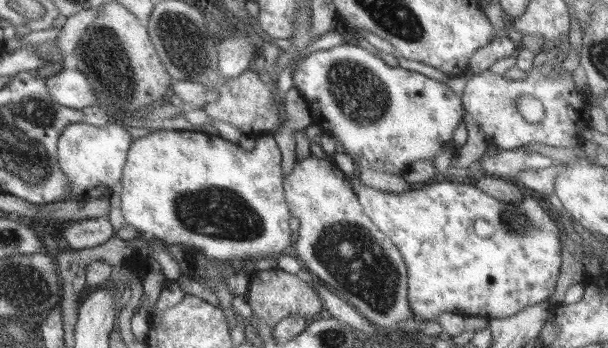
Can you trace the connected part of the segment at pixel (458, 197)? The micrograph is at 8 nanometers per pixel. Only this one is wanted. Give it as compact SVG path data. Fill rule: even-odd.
M359 178L349 180L363 212L371 222L397 246L407 268L407 306L411 320L425 324L441 314L463 314L469 318L501 320L509 318L529 306L541 304L555 294L557 278L561 272L561 224L555 222L539 206L535 198L525 194L525 200L505 204L487 196L475 186L455 180L441 180L439 184L413 186L403 194L379 192L365 186Z

